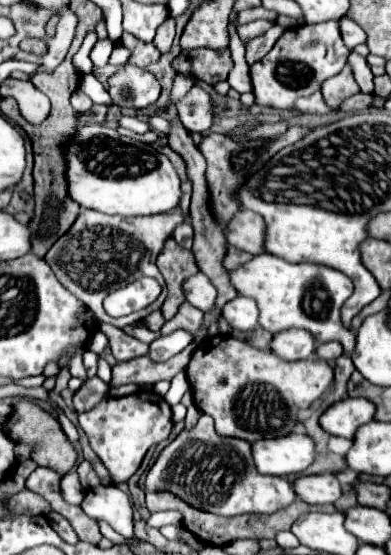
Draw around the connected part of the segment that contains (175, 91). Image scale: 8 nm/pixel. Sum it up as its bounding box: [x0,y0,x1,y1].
[172,73,196,101]

